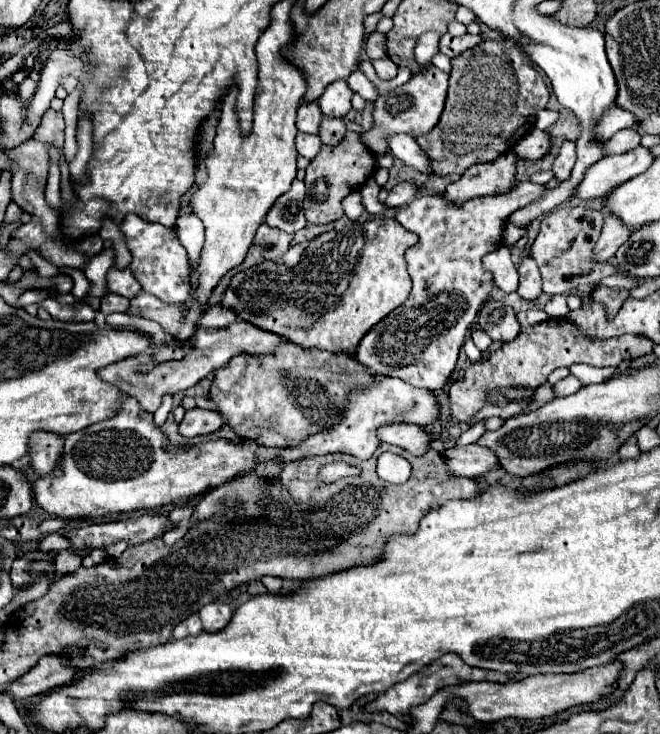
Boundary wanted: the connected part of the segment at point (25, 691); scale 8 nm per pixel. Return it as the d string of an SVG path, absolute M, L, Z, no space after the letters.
M48 655L42 657L26 675L16 679L10 687L4 689L14 701L22 701L26 697L46 693L56 687L68 685L76 677L76 671L64 663L62 657Z

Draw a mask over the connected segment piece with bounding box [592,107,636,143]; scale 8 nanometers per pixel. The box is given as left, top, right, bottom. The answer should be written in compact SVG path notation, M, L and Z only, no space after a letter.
M610 107L610 109L604 111L604 115L600 117L600 123L592 131L592 139L598 141L598 143L606 143L616 131L626 129L626 127L634 129L634 125L636 125L634 119L636 117L632 113L626 113L626 111L618 109L618 107Z

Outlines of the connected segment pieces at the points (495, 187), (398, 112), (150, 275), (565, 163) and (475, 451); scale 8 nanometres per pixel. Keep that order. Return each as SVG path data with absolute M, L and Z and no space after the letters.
M508 151L490 163L470 167L456 183L446 187L444 199L450 199L450 203L464 203L474 197L506 193L516 183L516 161L516 155Z
M434 65L422 69L412 75L412 79L400 87L394 87L382 93L374 103L374 127L368 133L362 133L360 139L374 153L384 153L388 147L388 137L394 133L410 133L410 135L426 135L440 119L444 111L448 89L448 73L436 69Z
M128 215L120 229L126 235L126 243L132 253L130 269L142 289L156 295L164 303L186 303L186 299L192 297L192 289L186 275L190 271L190 261L174 229L144 221L138 215Z
M572 141L564 143L562 149L560 149L560 155L556 157L554 165L552 165L552 171L554 171L554 177L558 181L566 181L570 179L570 171L576 163L576 145Z
M480 445L450 447L442 453L448 473L454 477L480 477L498 467L496 455Z

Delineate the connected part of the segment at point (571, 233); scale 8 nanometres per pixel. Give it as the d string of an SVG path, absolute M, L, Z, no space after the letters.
M578 205L556 207L556 211L542 219L540 233L530 245L530 257L538 263L546 295L578 295L584 299L592 295L604 277L616 273L616 265L610 261L594 263L594 245L600 237L602 221L602 211L592 211Z

